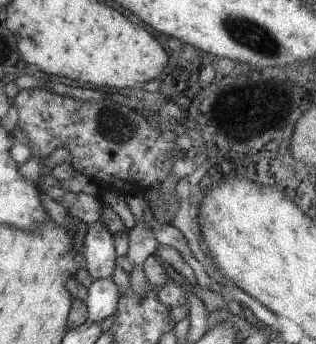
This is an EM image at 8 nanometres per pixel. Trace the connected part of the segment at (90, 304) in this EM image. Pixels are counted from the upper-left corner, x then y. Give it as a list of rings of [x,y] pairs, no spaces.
[[[99,278],[87,288],[85,301],[88,309],[87,322],[101,322],[113,314],[118,306],[120,290],[111,278]]]

